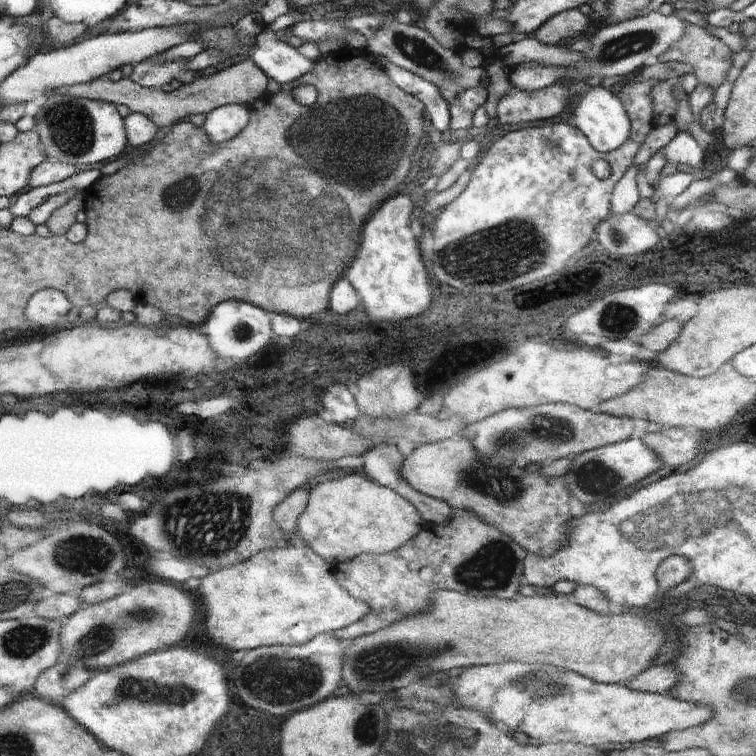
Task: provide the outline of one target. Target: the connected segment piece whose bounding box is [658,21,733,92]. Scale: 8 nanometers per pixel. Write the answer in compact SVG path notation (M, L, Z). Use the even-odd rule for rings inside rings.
M689 21L684 22L684 36L678 42L674 42L662 56L658 56L658 62L676 61L692 66L692 74L696 78L697 84L704 84L704 86L712 88L712 92L716 92L720 85L728 81L728 71L733 66L732 50L716 34L710 34L704 28Z

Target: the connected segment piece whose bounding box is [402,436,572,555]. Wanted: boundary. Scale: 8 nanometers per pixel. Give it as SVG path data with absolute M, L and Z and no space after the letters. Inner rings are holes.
M464 436L420 445L412 454L403 457L403 460L402 476L412 488L429 497L443 500L454 509L477 514L487 523L510 535L528 554L552 554L567 539L567 524L572 519L569 507L572 494L562 476L550 477L542 476L539 471L530 472L518 466L514 460L505 459L498 454L484 458L476 452L472 440Z

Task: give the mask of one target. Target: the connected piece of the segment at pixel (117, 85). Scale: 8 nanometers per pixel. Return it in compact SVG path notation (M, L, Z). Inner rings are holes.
M251 57L234 64L229 68L220 70L212 75L204 75L195 79L190 84L183 84L179 89L154 89L136 84L134 80L124 78L120 81L112 81L107 77L102 77L84 84L74 84L74 86L62 86L56 90L58 94L75 96L76 98L87 98L88 100L99 100L100 102L111 102L116 106L124 104L132 108L134 112L148 112L154 116L156 124L161 128L161 135L153 143L157 143L176 122L184 121L192 115L206 115L215 108L239 104L249 106L254 100L266 94L268 77L251 59Z

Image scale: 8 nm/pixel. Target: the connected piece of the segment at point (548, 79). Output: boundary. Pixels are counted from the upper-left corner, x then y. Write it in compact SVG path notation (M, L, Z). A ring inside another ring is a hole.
M538 65L538 68L518 68L518 70L511 72L512 74L509 73L509 81L516 88L520 88L524 92L536 92L536 90L542 90L550 84L561 82L567 70L564 67L548 66L548 68L544 68L544 65Z

